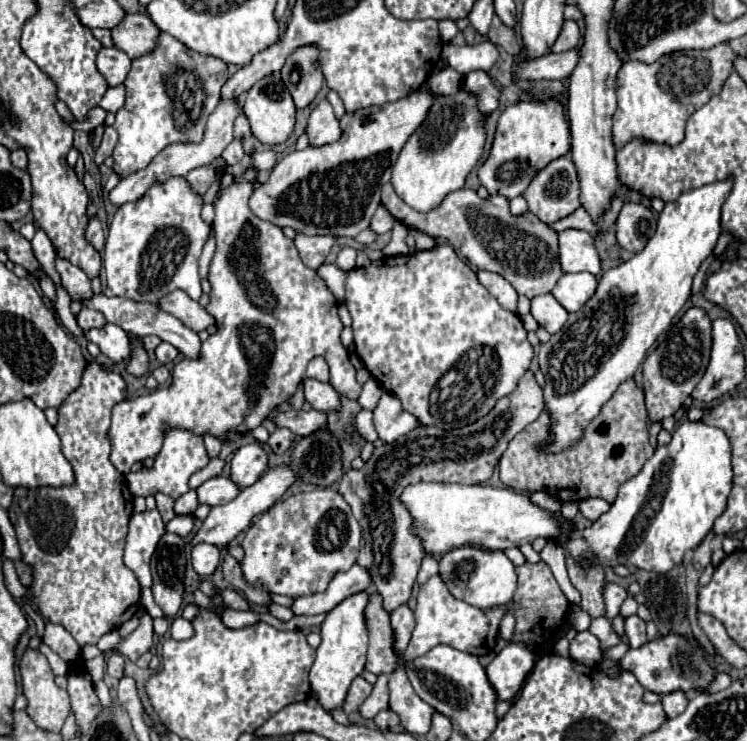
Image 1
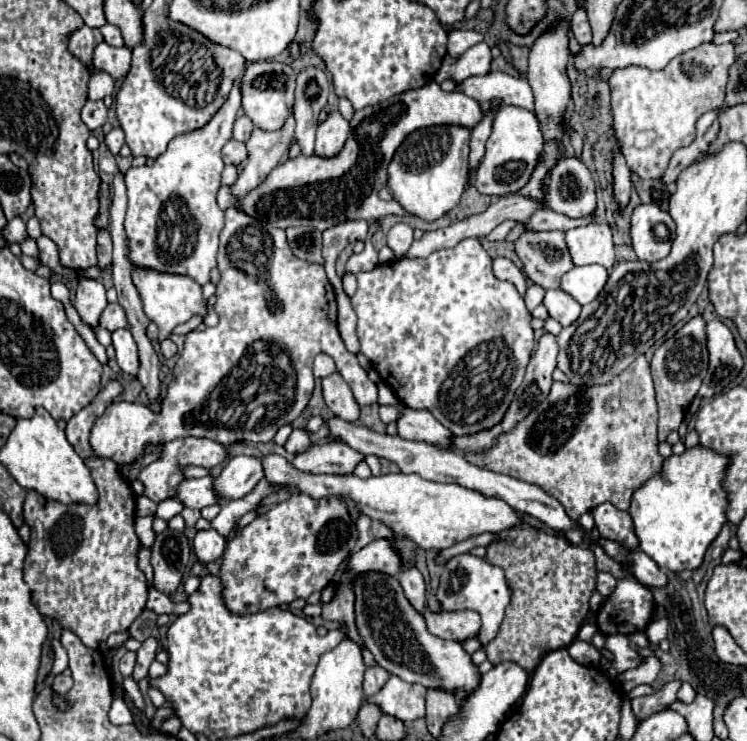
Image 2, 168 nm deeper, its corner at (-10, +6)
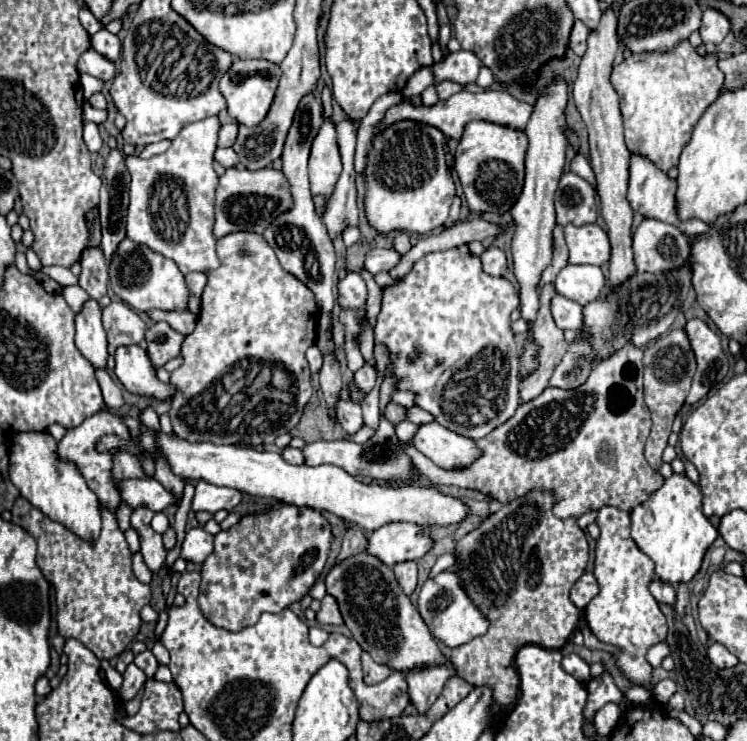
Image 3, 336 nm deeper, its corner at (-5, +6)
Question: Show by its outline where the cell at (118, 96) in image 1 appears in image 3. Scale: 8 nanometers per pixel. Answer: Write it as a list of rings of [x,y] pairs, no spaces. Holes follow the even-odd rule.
[[[82,75],[80,77],[80,83],[82,83],[83,96],[86,99],[90,99],[94,93],[98,93],[104,89],[104,82],[98,77],[92,77],[92,75]]]

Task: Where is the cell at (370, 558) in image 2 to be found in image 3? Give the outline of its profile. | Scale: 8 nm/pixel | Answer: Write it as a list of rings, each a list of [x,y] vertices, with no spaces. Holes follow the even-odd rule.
[[[390,523],[376,529],[368,537],[366,551],[380,559],[384,565],[416,561],[432,547],[432,539],[410,523]]]

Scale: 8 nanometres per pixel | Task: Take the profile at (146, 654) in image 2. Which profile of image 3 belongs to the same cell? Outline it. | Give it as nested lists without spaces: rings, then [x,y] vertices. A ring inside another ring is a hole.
[[[130,663],[128,667],[126,667],[126,673],[124,673],[124,683],[122,683],[122,699],[124,701],[128,701],[128,699],[132,699],[140,689],[142,689],[142,685],[146,683],[146,675],[144,675],[144,671],[140,669],[140,667],[136,667],[134,663]]]

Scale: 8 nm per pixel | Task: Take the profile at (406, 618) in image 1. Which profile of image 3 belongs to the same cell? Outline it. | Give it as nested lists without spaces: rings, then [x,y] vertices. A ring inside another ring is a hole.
[[[404,561],[404,563],[398,563],[392,567],[394,569],[394,575],[400,583],[400,587],[404,589],[406,595],[412,595],[416,591],[416,585],[418,585],[418,569],[416,569],[416,561]]]

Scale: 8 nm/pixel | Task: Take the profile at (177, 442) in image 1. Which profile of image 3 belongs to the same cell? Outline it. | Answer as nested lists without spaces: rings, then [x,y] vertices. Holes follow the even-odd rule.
[[[126,451],[114,455],[114,459],[112,459],[112,481],[114,481],[114,487],[118,487],[120,481],[144,479],[144,477],[148,477],[148,475],[142,469],[142,463],[138,461],[136,455],[126,453]]]

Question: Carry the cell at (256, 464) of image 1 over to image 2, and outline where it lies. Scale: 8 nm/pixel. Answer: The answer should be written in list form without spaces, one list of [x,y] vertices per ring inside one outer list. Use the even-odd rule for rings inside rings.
[[[231,457],[227,467],[219,473],[219,477],[213,479],[213,491],[219,497],[219,501],[233,501],[241,499],[259,483],[263,477],[261,459],[255,457]]]

